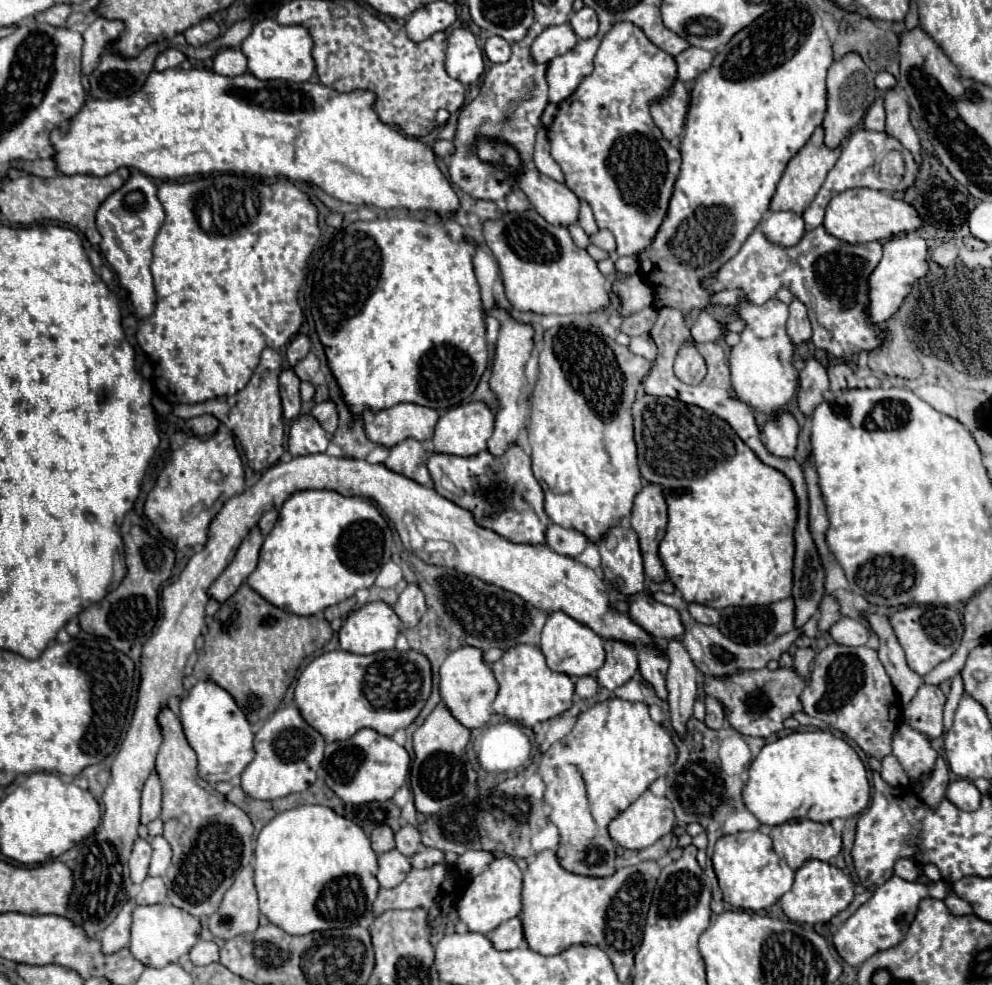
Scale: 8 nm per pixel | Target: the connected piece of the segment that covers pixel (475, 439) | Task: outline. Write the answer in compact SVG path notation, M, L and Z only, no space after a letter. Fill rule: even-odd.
M470 401L470 403L456 405L456 407L452 407L440 415L436 429L434 429L432 445L434 445L434 451L438 451L438 453L450 453L450 455L466 457L466 455L474 455L474 453L482 451L486 447L486 441L490 439L492 431L494 431L492 409L484 401Z

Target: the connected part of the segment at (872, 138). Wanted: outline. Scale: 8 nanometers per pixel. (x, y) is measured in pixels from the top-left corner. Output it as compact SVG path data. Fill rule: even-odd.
M858 129L858 131L854 131L854 133L846 139L846 143L844 143L844 147L842 147L842 153L840 153L840 159L836 161L834 169L828 173L828 177L826 177L824 185L820 187L816 199L814 199L814 201L810 203L810 207L804 211L802 217L804 217L804 223L806 223L806 231L812 231L812 229L816 229L818 225L822 225L822 215L826 213L826 203L830 203L830 199L832 199L834 195L840 195L842 191L846 191L846 189L856 189L856 187L880 189L880 191L890 189L886 183L882 183L882 181L878 179L878 159L880 159L884 153L888 153L890 149L900 151L900 153L904 155L904 161L906 161L906 173L900 177L900 191L908 191L910 187L914 187L914 181L916 181L916 175L918 175L918 169L920 169L918 163L916 163L916 159L914 159L914 155L912 155L910 151L906 151L906 149L902 147L902 143L898 143L898 139L886 135L884 131Z

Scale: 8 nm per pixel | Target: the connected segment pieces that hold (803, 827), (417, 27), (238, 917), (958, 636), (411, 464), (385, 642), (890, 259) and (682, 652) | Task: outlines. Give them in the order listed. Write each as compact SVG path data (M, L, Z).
M810 819L776 825L770 837L778 857L784 859L792 869L798 869L808 859L830 861L842 849L842 839L834 835L830 825Z
M434 1L410 15L410 21L406 21L406 33L414 43L420 43L438 31L446 31L454 21L456 7L446 1Z
M246 865L234 885L226 891L218 911L210 915L208 927L218 939L232 939L242 933L252 933L258 927L258 893L254 887L254 869Z
M926 605L926 607L906 607L902 611L896 611L890 617L890 623L896 631L896 637L906 653L906 661L910 665L912 671L916 671L918 675L926 675L932 667L936 667L938 663L950 659L950 655L958 649L960 641L962 641L962 621L960 615L950 609L950 607L942 607L942 605Z
M406 439L394 445L384 465L408 479L414 479L420 485L432 483L428 467L426 467L426 447L418 439Z
M374 601L374 603L362 605L358 611L350 613L348 619L346 619L346 623L342 625L338 637L340 637L340 647L344 651L350 651L350 653L370 655L370 653L388 651L388 649L396 649L402 653L402 651L411 649L407 637L404 635L404 631L408 630L403 628L402 621L398 619L398 615L394 615L394 609L388 603Z
M898 235L884 243L884 255L874 273L870 275L870 319L884 323L902 305L904 297L912 291L914 281L924 277L928 271L928 245L916 235Z
M670 639L666 645L666 657L670 661L666 673L666 689L668 689L668 705L672 715L672 727L684 737L684 725L692 717L692 705L696 699L696 675L688 651L678 639Z

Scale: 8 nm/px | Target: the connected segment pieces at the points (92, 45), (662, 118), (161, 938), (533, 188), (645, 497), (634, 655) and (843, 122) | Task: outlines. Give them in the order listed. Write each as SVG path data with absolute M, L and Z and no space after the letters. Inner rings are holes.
M98 15L88 29L84 31L84 49L82 49L82 73L92 73L100 61L104 45L116 39L124 31L124 23L120 19L106 19Z
M678 79L674 83L672 91L666 97L662 97L656 103L652 103L654 123L662 129L662 135L668 141L682 135L684 123L686 123L686 113L688 113L688 101L690 101L688 89Z
M146 905L136 907L132 913L132 939L130 939L130 951L132 955L142 961L148 967L166 967L168 963L176 963L182 955L194 947L200 935L200 921L194 919L194 915L186 915L180 907L174 905Z
M522 169L518 173L518 187L528 195L532 207L558 227L570 227L578 221L580 199L564 183L558 183L536 169Z
M646 483L642 491L634 497L630 525L640 537L644 571L654 581L666 579L666 571L658 555L660 541L666 533L666 523L668 523L668 511L662 487L658 487L658 483Z
M606 639L606 663L598 669L598 685L612 691L638 673L638 649L626 641Z
M850 53L840 61L834 61L828 71L828 111L824 117L824 143L830 149L836 149L848 133L860 125L860 121L866 115L868 105L876 99L876 85L874 85L874 73L866 67L866 63L860 59L860 55Z

